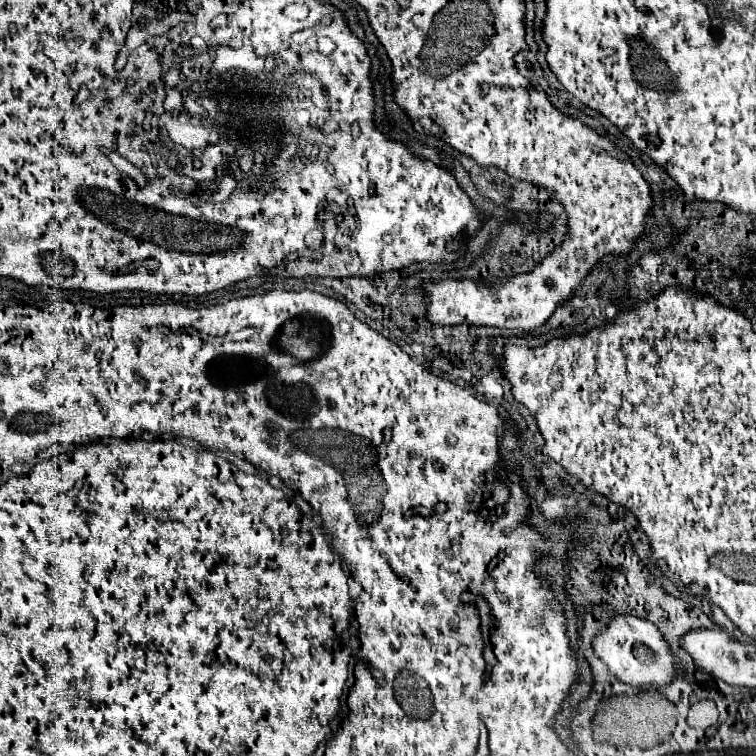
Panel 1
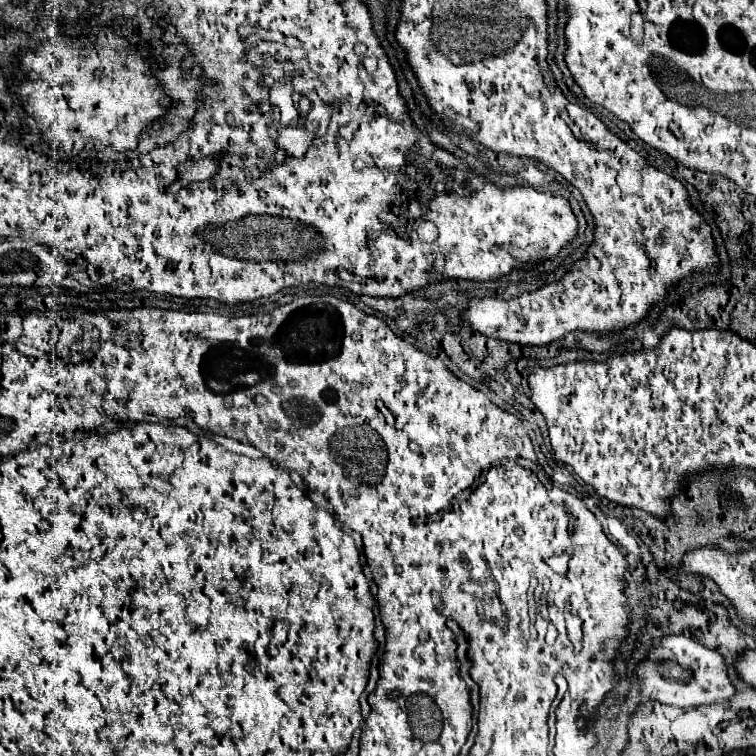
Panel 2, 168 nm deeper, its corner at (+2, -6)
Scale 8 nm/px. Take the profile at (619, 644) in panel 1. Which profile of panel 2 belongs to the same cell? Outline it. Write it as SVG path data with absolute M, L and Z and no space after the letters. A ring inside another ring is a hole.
M684 635L662 637L658 647L650 651L648 661L638 667L638 677L642 681L642 697L674 707L714 705L736 695L736 687L728 677L728 665L722 655Z

